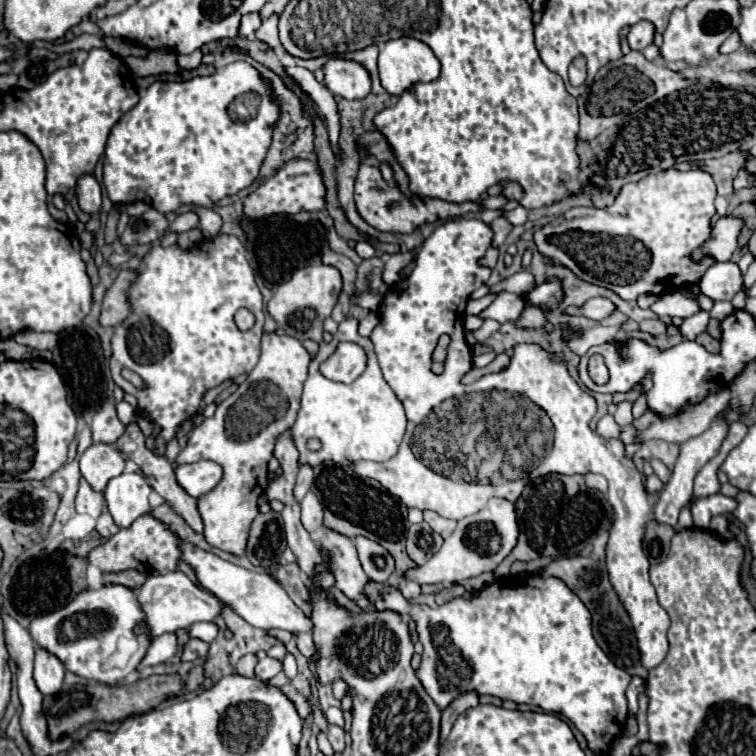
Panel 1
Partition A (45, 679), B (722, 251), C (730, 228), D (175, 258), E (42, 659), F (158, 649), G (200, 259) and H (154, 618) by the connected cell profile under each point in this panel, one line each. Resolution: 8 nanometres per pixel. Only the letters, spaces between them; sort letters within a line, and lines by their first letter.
A E
B C
D G
F
H

